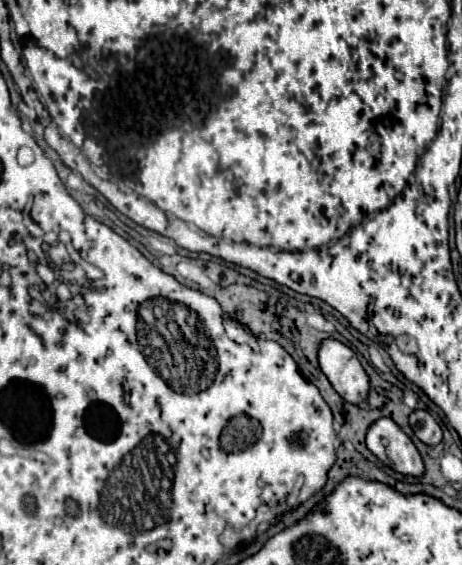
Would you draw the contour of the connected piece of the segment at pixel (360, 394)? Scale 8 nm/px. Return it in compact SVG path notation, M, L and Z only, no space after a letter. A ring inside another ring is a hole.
M325 338L319 344L319 366L345 402L359 404L367 398L369 376L351 348L339 340Z

